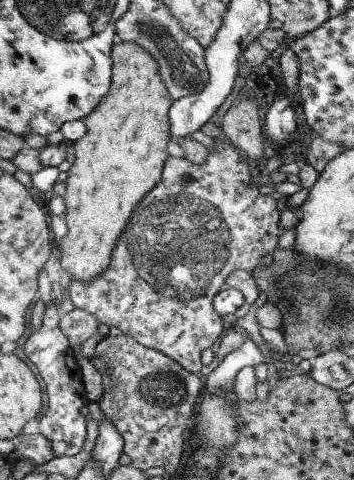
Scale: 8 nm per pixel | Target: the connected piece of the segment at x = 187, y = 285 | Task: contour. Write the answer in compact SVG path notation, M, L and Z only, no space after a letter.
M215 140L215 149L208 152L207 159L197 165L191 163L185 157L169 156L164 163L162 169L161 181L153 186L153 189L146 193L141 201L133 209L129 221L126 223L124 230L115 242L109 265L97 276L93 281L75 280L69 286L69 290L65 296L70 297L76 308L85 310L93 314L97 321L105 323L108 326L118 327L123 334L133 337L135 341L143 344L145 347L156 349L174 359L181 367L184 367L189 373L194 373L199 377L204 377L206 373L205 366L201 362L201 351L211 347L223 333L222 317L215 311L213 300L216 293L221 291L225 279L233 271L243 269L249 273L253 273L254 269L260 265L261 257L266 254L273 254L273 250L278 246L278 239L284 232L279 229L279 216L281 212L281 203L277 202L271 196L261 194L259 187L251 187L252 182L256 182L256 169L252 171L247 159L241 155L239 150L229 141Z

